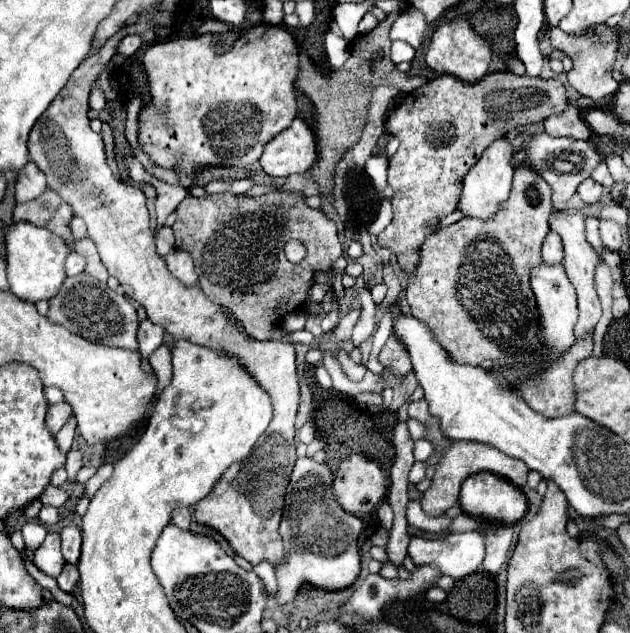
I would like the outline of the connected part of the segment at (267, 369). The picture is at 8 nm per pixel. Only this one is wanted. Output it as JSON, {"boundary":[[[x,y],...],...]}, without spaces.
{"boundary":[[[121,30],[115,36],[111,36],[107,40],[107,44],[93,56],[89,56],[69,78],[69,82],[65,84],[63,92],[59,92],[59,96],[51,102],[51,106],[47,108],[47,112],[43,112],[43,116],[35,122],[35,128],[31,130],[27,148],[29,148],[29,158],[45,172],[47,176],[47,186],[51,190],[55,190],[67,204],[73,206],[75,216],[83,218],[87,224],[87,234],[95,240],[99,256],[103,260],[103,264],[107,266],[109,274],[115,276],[123,288],[123,292],[137,300],[145,310],[147,316],[151,318],[153,324],[159,324],[161,328],[165,328],[167,334],[171,334],[173,338],[181,338],[181,340],[189,340],[197,346],[205,346],[211,350],[221,350],[231,358],[237,358],[247,372],[251,374],[251,378],[271,396],[271,404],[273,404],[273,418],[271,424],[267,428],[267,432],[257,440],[255,448],[261,448],[261,452],[265,452],[265,478],[249,478],[247,480],[247,490],[241,492],[237,484],[229,484],[223,486],[223,492],[217,488],[211,494],[207,494],[203,500],[199,500],[195,504],[195,520],[199,524],[207,524],[215,530],[219,530],[229,544],[233,546],[233,550],[243,556],[247,562],[257,564],[261,560],[269,560],[273,566],[279,564],[279,560],[283,558],[283,544],[281,544],[281,536],[277,532],[279,528],[279,520],[281,520],[281,512],[283,512],[283,500],[285,500],[285,488],[289,484],[289,476],[293,472],[293,464],[295,464],[295,414],[297,414],[297,406],[299,406],[299,384],[297,384],[297,376],[295,376],[295,350],[293,344],[287,342],[259,342],[259,340],[247,340],[243,338],[233,326],[231,322],[221,314],[221,306],[211,302],[201,288],[187,288],[185,284],[181,284],[165,266],[165,260],[155,252],[153,246],[153,232],[149,226],[149,212],[145,206],[145,194],[137,188],[137,186],[125,186],[121,180],[117,180],[107,162],[105,162],[105,150],[103,150],[103,138],[101,134],[93,132],[89,128],[89,88],[91,84],[97,80],[97,76],[101,72],[105,72],[105,68],[109,68],[109,62],[115,54],[115,46],[121,42],[121,38],[127,32]]]}

